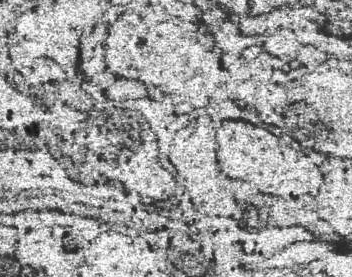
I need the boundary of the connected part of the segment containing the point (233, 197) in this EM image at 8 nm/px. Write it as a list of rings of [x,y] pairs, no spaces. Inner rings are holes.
[[[202,116],[190,122],[188,126],[184,126],[172,136],[170,146],[168,146],[168,160],[178,172],[178,184],[188,194],[192,206],[202,214],[228,218],[252,194],[248,184],[240,180],[230,180],[222,176],[222,172],[218,170],[218,160],[216,160],[216,150],[214,150],[214,128],[212,128],[210,116]]]

